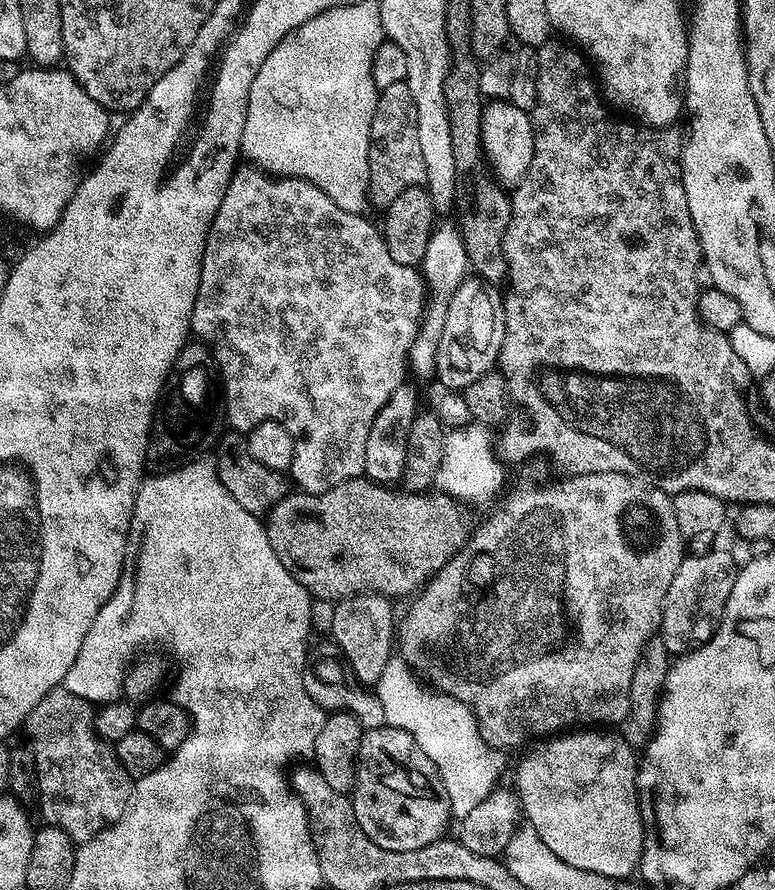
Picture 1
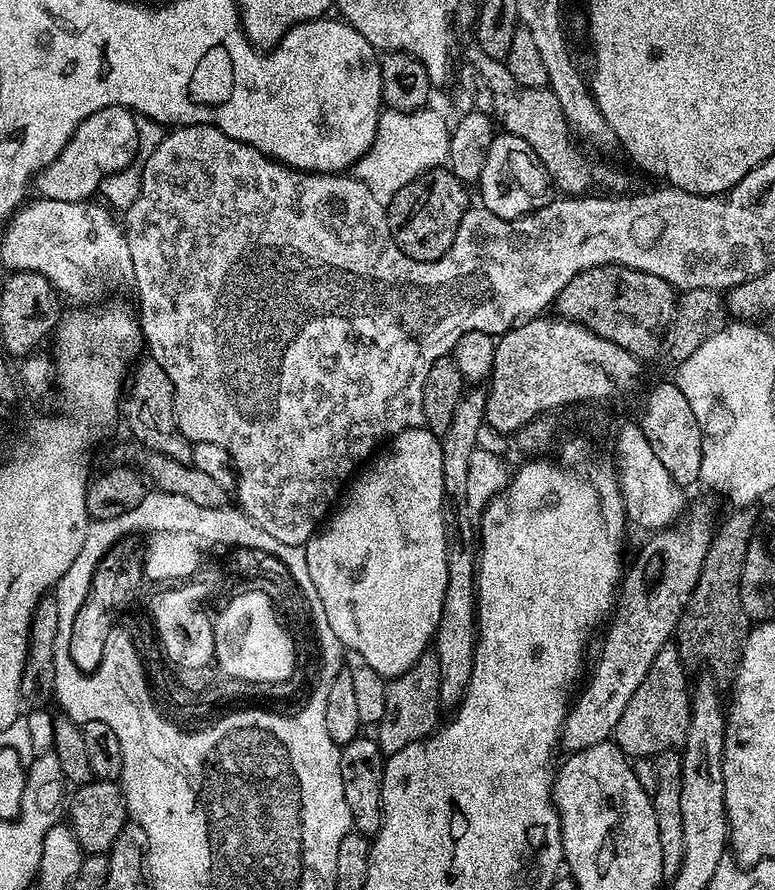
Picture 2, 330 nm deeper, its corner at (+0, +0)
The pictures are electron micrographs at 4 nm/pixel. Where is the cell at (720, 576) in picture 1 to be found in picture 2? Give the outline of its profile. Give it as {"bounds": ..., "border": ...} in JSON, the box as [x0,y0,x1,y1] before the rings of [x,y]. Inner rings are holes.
{"bounds":[614,670,691,758],"border":[[[651,670],[630,698],[629,705],[626,706],[625,713],[614,731],[614,743],[629,758],[655,758],[659,752],[679,749],[687,738],[691,710],[690,680],[688,682],[680,672]]]}

